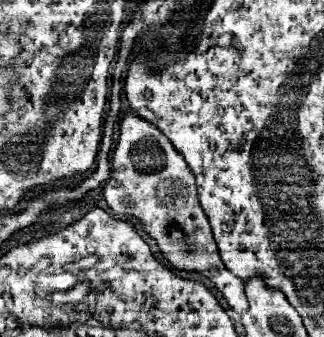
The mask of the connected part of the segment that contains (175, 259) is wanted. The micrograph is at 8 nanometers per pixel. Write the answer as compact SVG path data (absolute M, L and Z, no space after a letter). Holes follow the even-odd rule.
M128 114L120 122L120 140L112 154L112 174L106 180L102 192L108 208L114 214L136 218L142 224L144 232L156 240L160 254L172 264L172 268L202 274L204 278L212 280L222 296L226 296L232 310L236 310L238 314L248 310L244 282L232 276L232 272L224 268L218 256L210 224L198 204L194 174L186 166L182 154L154 124L134 114ZM174 222L182 226L184 240L170 238L168 226Z

